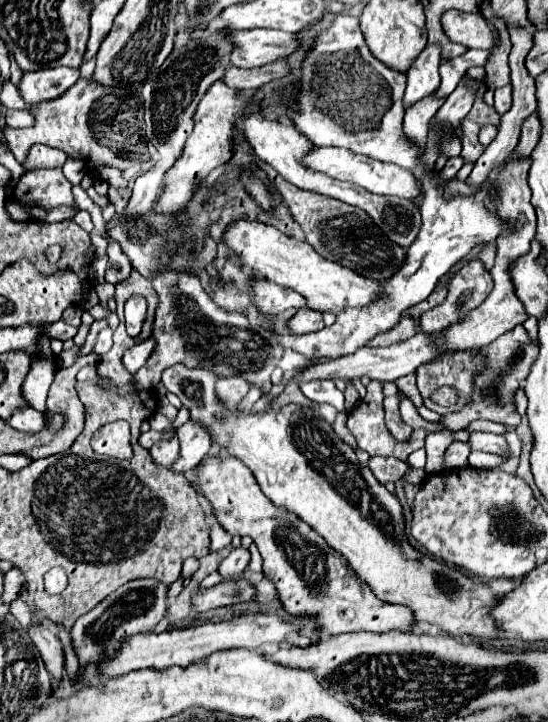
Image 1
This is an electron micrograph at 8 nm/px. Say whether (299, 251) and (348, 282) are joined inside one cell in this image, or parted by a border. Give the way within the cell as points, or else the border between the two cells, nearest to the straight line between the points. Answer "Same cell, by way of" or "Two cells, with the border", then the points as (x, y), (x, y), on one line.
Same cell, by way of (321, 276)

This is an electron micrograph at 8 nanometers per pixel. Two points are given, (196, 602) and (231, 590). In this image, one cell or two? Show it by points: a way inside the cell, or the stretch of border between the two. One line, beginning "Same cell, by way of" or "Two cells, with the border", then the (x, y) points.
Same cell, by way of (216, 592)

